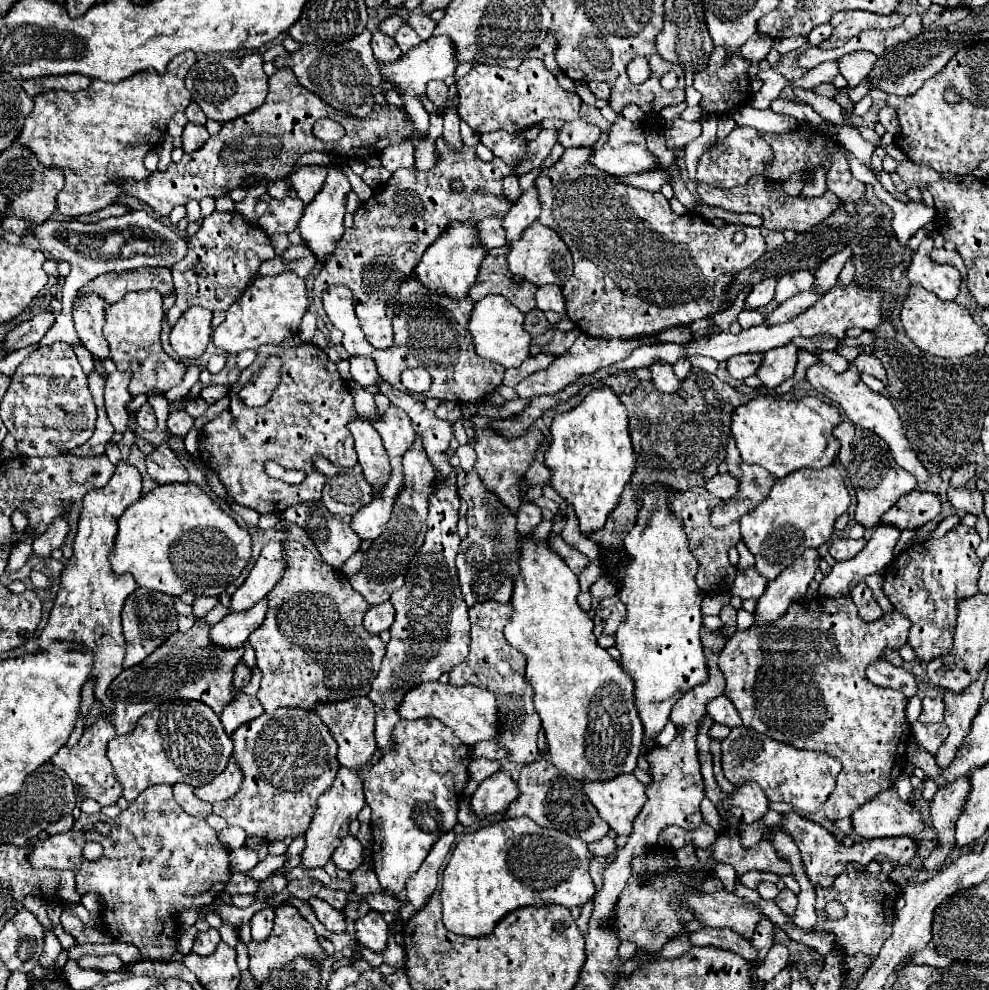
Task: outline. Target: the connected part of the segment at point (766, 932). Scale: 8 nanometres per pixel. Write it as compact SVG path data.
M764 916L756 924L756 930L754 930L754 936L750 938L750 944L758 952L758 960L752 962L752 966L758 966L762 962L762 958L768 954L768 950L772 948L772 944L774 944L774 924L772 924L770 916Z

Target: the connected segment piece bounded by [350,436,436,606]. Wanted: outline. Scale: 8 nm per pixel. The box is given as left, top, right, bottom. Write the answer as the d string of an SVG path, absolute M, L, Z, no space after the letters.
M420 436L416 438L416 446L412 446L406 454L404 454L404 476L406 476L406 486L400 492L400 498L396 498L396 506L392 512L392 518L386 526L386 530L380 534L378 540L372 542L368 556L362 562L362 568L350 576L350 584L356 592L360 592L364 596L364 600L374 606L374 604L382 604L384 600L390 598L390 594L394 590L398 590L404 584L404 576L408 570L408 564L412 560L412 556L418 552L418 548L424 542L424 534L426 534L426 516L428 516L428 500L430 494L434 492L434 468L422 448Z

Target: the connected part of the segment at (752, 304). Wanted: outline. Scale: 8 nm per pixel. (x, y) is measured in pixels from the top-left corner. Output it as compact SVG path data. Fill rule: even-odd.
M768 278L768 280L762 280L760 284L756 284L744 300L744 310L756 310L760 306L766 306L774 298L774 288L776 288L774 278Z

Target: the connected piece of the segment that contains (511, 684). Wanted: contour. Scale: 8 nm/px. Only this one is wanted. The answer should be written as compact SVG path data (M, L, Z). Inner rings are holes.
M480 602L470 608L470 622L472 622L472 644L470 644L470 656L462 664L454 666L450 670L450 684L454 686L464 686L464 684L474 684L480 688L496 690L496 704L498 704L498 722L500 730L496 734L496 742L506 748L508 752L508 762L514 764L530 764L538 758L538 748L536 748L536 736L540 732L540 716L534 710L532 698L534 690L526 682L526 658L516 652L508 640L504 638L504 626L512 618L514 608L510 604L500 604L500 602Z

